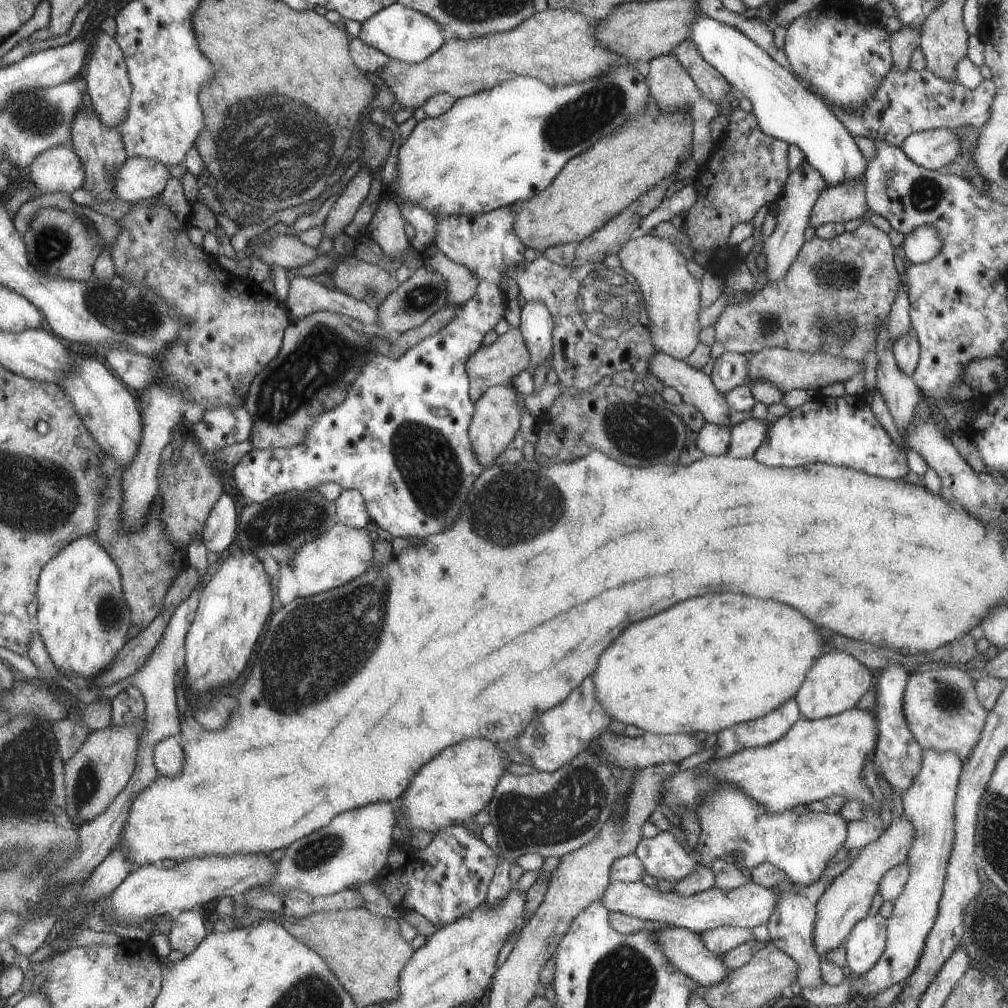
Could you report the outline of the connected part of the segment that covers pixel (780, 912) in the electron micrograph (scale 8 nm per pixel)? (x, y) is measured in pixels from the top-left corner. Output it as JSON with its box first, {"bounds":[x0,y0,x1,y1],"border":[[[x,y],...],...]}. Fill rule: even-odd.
{"bounds":[765,849,859,988],"border":[[[851,849],[840,860],[829,862],[825,872],[811,885],[794,884],[786,879],[771,886],[771,890],[775,892],[775,902],[773,902],[773,910],[771,910],[765,926],[769,931],[770,942],[797,964],[798,974],[795,983],[799,987],[809,986],[809,988],[813,988],[817,984],[822,984],[821,978],[819,978],[821,957],[815,953],[811,940],[811,936],[813,936],[813,920],[815,920],[816,912],[815,904],[832,880],[849,867],[852,860],[857,858],[859,851],[859,849]]]}

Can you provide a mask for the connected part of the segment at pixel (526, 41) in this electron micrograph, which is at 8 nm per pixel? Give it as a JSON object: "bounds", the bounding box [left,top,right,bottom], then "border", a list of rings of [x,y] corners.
{"bounds":[374,9,634,110],"border":[[[547,9],[543,12],[533,14],[532,17],[521,22],[521,25],[518,25],[516,29],[509,30],[508,32],[485,34],[485,36],[477,36],[477,38],[469,38],[469,40],[449,40],[448,42],[445,42],[436,53],[431,54],[428,58],[421,60],[419,63],[403,63],[399,60],[390,59],[389,62],[385,62],[381,68],[375,68],[374,74],[376,74],[379,79],[383,80],[385,86],[387,86],[393,96],[395,96],[395,102],[400,106],[399,110],[407,110],[407,108],[409,108],[409,110],[416,110],[417,108],[422,107],[425,102],[435,94],[443,93],[451,96],[453,99],[459,99],[471,94],[476,94],[481,90],[487,90],[487,88],[499,84],[499,82],[503,82],[503,80],[511,80],[511,78],[515,78],[515,76],[531,76],[532,78],[541,80],[541,82],[545,82],[545,84],[553,84],[553,86],[557,86],[557,84],[565,84],[565,82],[583,82],[583,80],[595,78],[595,76],[603,74],[607,68],[611,68],[611,64],[615,66],[615,64],[623,64],[623,62],[634,63],[625,60],[623,56],[611,54],[611,52],[607,52],[605,48],[601,48],[599,44],[595,44],[595,42],[593,42],[593,23],[592,20],[585,18],[585,16],[581,16],[579,12],[575,14],[575,12],[571,12],[571,10]]]}

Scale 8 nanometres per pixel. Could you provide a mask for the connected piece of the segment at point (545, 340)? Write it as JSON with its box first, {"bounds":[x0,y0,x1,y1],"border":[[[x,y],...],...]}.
{"bounds":[519,300,552,375],"border":[[[529,300],[521,306],[519,331],[529,350],[529,366],[526,371],[533,375],[535,368],[549,360],[551,354],[552,315],[543,302]]]}

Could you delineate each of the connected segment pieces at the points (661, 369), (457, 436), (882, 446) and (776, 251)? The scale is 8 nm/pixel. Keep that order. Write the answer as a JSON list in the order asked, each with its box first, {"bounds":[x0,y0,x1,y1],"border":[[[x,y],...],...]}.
[{"bounds":[647,353,733,426],"border":[[[657,353],[649,358],[647,372],[653,374],[665,387],[673,388],[681,396],[682,403],[688,403],[702,412],[705,423],[733,426],[729,422],[730,411],[728,404],[725,403],[724,395],[715,389],[709,376],[705,376],[700,370],[693,369],[687,366],[684,361],[670,358],[664,353]]]},{"bounds":[232,206,524,542],"border":[[[505,206],[491,210],[490,212],[483,212],[480,214],[459,214],[459,216],[434,216],[435,234],[433,238],[433,244],[435,248],[445,256],[449,258],[455,264],[459,266],[465,266],[475,278],[477,278],[477,287],[475,288],[475,294],[467,300],[464,304],[456,305],[453,310],[453,318],[443,326],[437,332],[433,332],[430,336],[423,338],[420,342],[417,342],[414,346],[411,346],[407,352],[401,354],[397,359],[389,359],[382,356],[379,353],[371,354],[367,358],[367,362],[361,366],[361,370],[357,372],[357,376],[353,378],[353,383],[347,386],[345,390],[345,398],[321,412],[315,416],[313,424],[309,424],[307,432],[305,432],[305,438],[301,440],[301,444],[293,446],[293,448],[275,448],[275,449],[252,449],[245,454],[239,463],[232,467],[233,482],[235,482],[236,493],[242,498],[247,498],[251,502],[264,502],[268,501],[274,495],[281,495],[289,490],[295,491],[309,491],[314,490],[317,486],[325,484],[325,482],[335,482],[341,486],[342,490],[353,489],[357,490],[363,498],[367,514],[370,521],[375,525],[386,530],[391,536],[397,536],[409,541],[418,542],[421,538],[429,536],[429,534],[437,534],[437,532],[443,532],[447,530],[459,516],[459,510],[464,508],[465,498],[468,498],[469,490],[472,489],[473,482],[476,481],[477,476],[481,474],[481,466],[476,459],[476,454],[473,454],[471,440],[468,438],[468,425],[471,421],[471,412],[473,412],[472,400],[469,399],[469,378],[465,373],[465,366],[472,357],[473,352],[482,346],[483,336],[489,330],[495,327],[495,324],[503,318],[503,312],[505,312],[505,304],[503,304],[503,292],[497,288],[497,280],[501,278],[501,274],[507,274],[509,268],[518,268],[519,264],[524,262],[524,244],[517,238],[516,234],[513,234],[513,212],[511,210],[514,207]]]},{"bounds":[752,393,908,480],"border":[[[846,393],[839,397],[817,394],[801,406],[788,410],[781,417],[769,419],[766,427],[767,434],[765,434],[764,442],[761,442],[752,458],[767,467],[793,468],[819,463],[851,468],[869,476],[889,480],[900,479],[908,473],[907,462],[905,462],[907,447],[901,446],[901,442],[897,442],[897,438],[893,438],[893,434],[889,434],[889,430],[881,426],[881,418],[873,414],[869,402],[866,402],[863,396],[851,396]]]},{"bounds":[761,160,826,282],"border":[[[805,160],[793,168],[789,172],[788,181],[785,182],[784,193],[777,198],[777,213],[775,215],[776,223],[773,233],[769,237],[763,239],[761,246],[761,254],[765,256],[765,274],[767,274],[767,282],[779,281],[787,268],[793,262],[793,258],[797,256],[797,252],[804,244],[803,233],[808,227],[809,212],[819,197],[819,192],[826,188],[826,183],[821,178],[821,174],[814,170]]]}]

